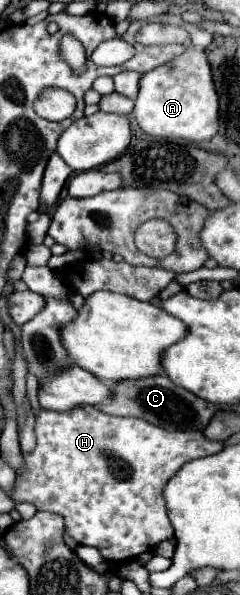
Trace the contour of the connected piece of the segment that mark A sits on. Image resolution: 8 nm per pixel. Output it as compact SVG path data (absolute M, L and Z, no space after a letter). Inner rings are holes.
M188 46L184 54L172 62L142 74L134 100L134 118L148 136L186 138L192 142L210 140L218 132L218 96L206 54Z

